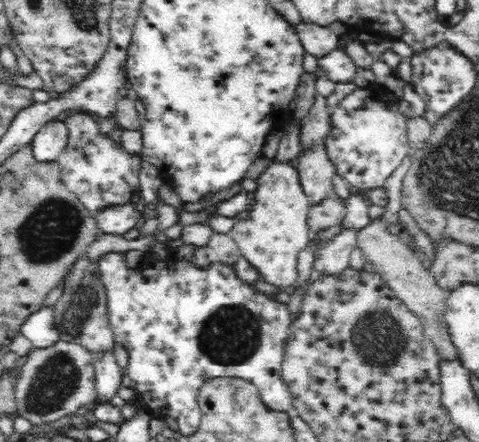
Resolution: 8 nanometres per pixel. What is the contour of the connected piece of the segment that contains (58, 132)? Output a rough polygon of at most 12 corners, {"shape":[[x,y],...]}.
{"shape":[[48,122],[31,143],[39,162],[54,162],[66,149],[69,129]]}

